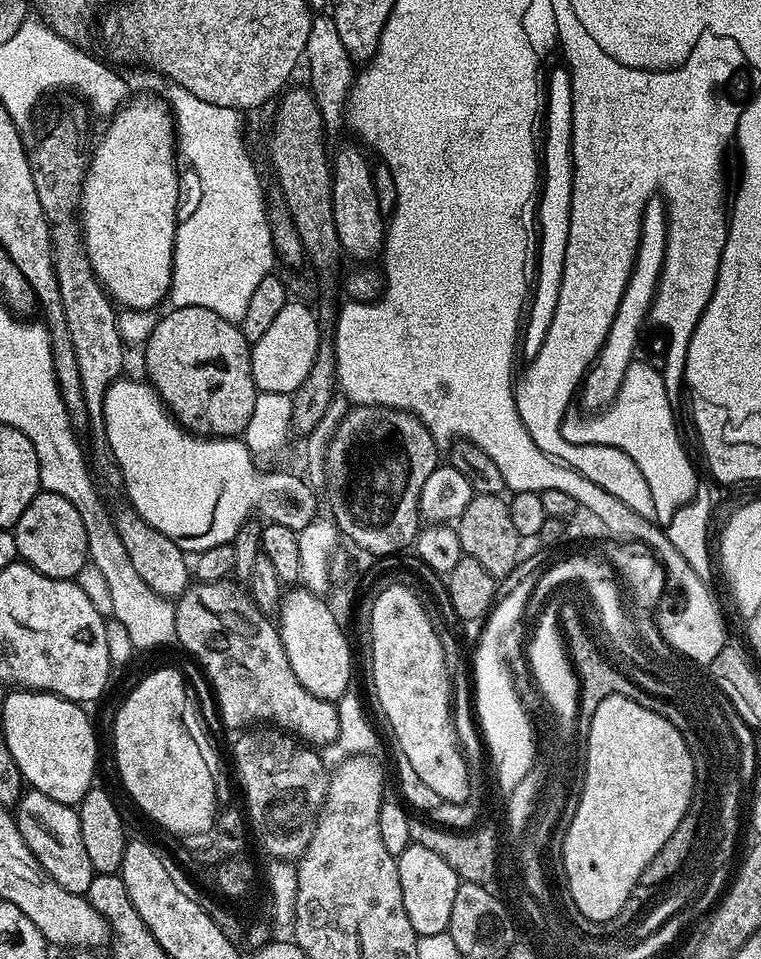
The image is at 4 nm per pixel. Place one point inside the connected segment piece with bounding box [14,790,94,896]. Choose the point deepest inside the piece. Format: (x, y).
(52, 829)

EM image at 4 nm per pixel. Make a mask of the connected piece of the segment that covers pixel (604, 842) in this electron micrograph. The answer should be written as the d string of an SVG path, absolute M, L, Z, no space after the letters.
M621 696L606 698L601 702L601 706L594 710L592 719L594 720L592 723L592 748L586 754L584 789L581 790L573 820L565 830L563 858L570 897L573 898L574 904L586 919L600 924L614 918L626 906L627 900L636 890L636 884L640 882L642 870L646 870L650 858L654 858L654 854L658 854L658 850L662 850L662 846L666 846L666 838L670 838L670 834L674 834L678 822L682 822L683 816L687 814L687 807L690 806L695 786L695 764L691 760L690 750L687 749L682 734L675 728L673 721L661 718L651 710L645 710L642 706L638 706L638 702L630 702L630 698L622 698Z

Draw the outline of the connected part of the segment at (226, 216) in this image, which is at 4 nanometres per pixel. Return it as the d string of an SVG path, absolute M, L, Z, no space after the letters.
M172 86L169 89L166 103L172 109L176 125L178 152L192 163L200 179L200 201L189 220L181 219L177 223L167 299L172 300L172 308L202 306L202 310L214 310L214 314L238 322L242 314L246 314L246 305L250 303L258 282L273 275L272 263L278 260L273 244L274 226L268 221L268 212L264 209L264 188L260 185L251 154L244 149L245 117L232 108L202 102L202 98L194 98L194 94L185 88Z

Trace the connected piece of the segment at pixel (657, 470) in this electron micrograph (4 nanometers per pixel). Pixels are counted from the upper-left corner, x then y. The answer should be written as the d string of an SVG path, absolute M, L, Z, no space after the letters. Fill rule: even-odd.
M636 358L624 372L621 385L611 403L599 414L593 415L596 416L593 420L586 421L581 428L570 432L574 444L617 447L634 460L650 486L655 513L660 514L656 524L660 526L675 521L678 506L689 501L689 493L693 488L692 467L689 458L686 458L682 435L676 429L672 404L673 397L669 396L663 386L661 369L656 364L643 364Z

